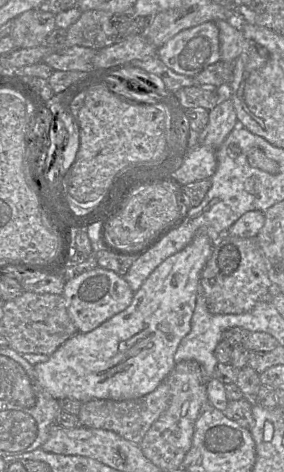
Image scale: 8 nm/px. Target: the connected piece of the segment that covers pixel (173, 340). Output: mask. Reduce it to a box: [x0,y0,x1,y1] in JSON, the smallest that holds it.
[34,233,212,403]

